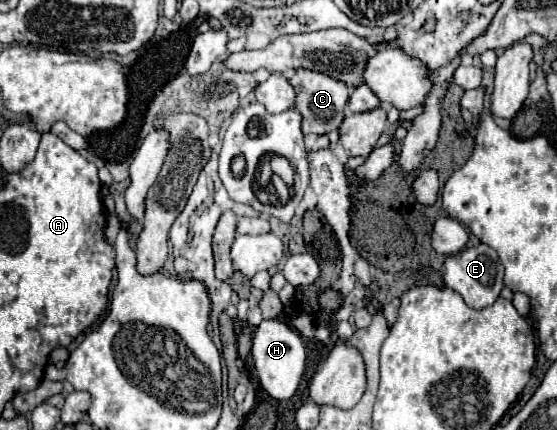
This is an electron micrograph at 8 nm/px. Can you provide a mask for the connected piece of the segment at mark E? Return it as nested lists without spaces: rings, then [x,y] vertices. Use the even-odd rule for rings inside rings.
[[[481,243],[477,247],[469,247],[455,255],[449,255],[443,263],[443,281],[445,281],[445,287],[457,291],[469,307],[483,309],[493,305],[493,301],[499,297],[503,289],[503,265],[497,257],[497,251]]]

